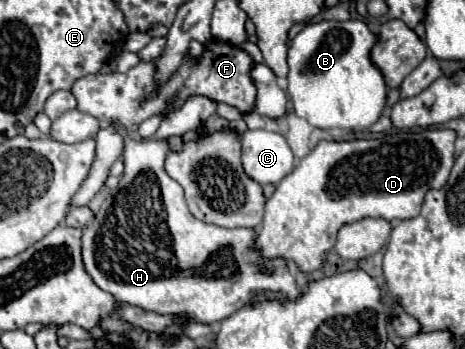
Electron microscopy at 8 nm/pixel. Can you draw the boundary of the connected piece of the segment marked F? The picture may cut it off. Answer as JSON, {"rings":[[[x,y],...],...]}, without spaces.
{"rings":[[[211,39],[205,43],[203,55],[199,59],[187,53],[179,69],[163,83],[155,81],[157,59],[153,59],[153,61],[141,61],[127,73],[115,71],[107,75],[95,73],[91,77],[83,77],[73,85],[71,93],[77,99],[79,111],[89,113],[103,123],[117,119],[125,131],[135,133],[139,123],[143,123],[145,119],[153,115],[167,115],[169,105],[173,105],[173,109],[179,109],[193,95],[203,95],[215,103],[227,103],[231,107],[237,107],[241,113],[251,113],[257,99],[257,87],[251,79],[251,69],[253,69],[253,57],[247,51],[227,41]]]}

